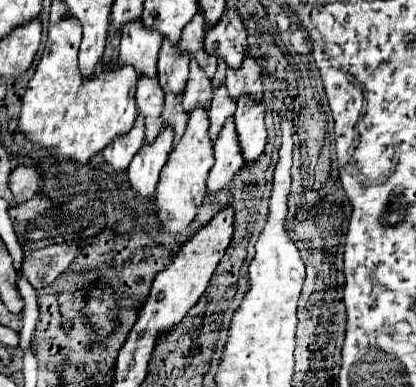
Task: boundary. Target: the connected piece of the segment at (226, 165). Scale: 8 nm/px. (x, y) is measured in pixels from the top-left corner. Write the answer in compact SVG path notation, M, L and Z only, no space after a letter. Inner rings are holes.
M229 116L219 132L219 138L215 140L215 166L207 178L209 192L225 188L243 164L245 160L241 160L241 146L237 146L237 130L233 130L233 116Z

